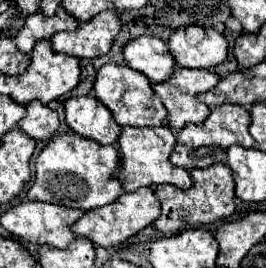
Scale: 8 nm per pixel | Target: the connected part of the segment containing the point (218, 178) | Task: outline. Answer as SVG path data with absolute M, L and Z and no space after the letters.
M216 163L214 167L208 167L208 169L194 169L194 171L190 171L190 175L194 179L194 185L188 191L174 187L174 185L158 185L156 187L156 195L162 203L162 215L158 217L158 221L154 221L154 227L158 231L178 233L178 231L184 231L190 227L214 223L218 219L230 217L236 211L234 179L232 179L230 167L226 167L224 163Z

